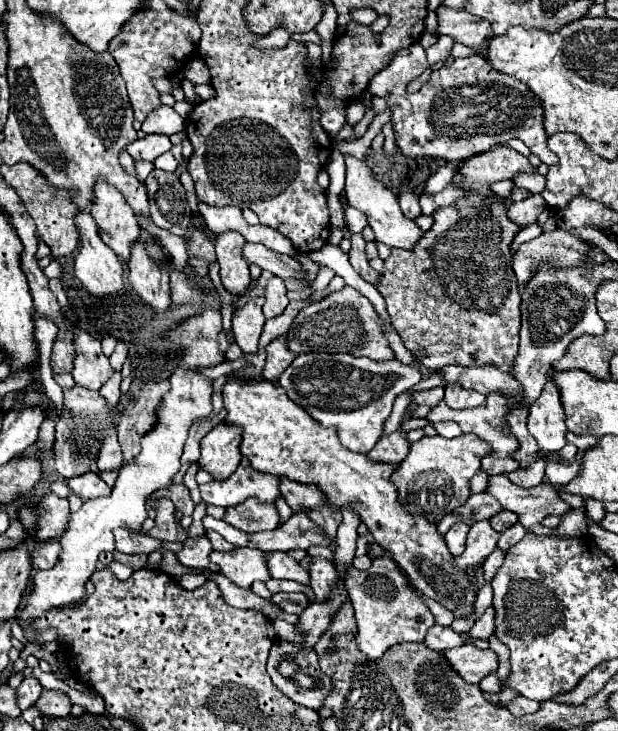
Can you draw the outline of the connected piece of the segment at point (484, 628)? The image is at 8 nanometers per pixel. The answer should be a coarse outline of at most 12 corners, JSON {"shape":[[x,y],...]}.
{"shape":[[489,606],[467,634],[487,640],[495,630],[495,608]]}

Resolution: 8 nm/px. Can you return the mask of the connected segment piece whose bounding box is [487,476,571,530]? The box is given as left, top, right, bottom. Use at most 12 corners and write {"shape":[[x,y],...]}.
{"shape":[[507,476],[489,480],[487,492],[515,512],[527,530],[571,506],[549,482],[521,488]]}

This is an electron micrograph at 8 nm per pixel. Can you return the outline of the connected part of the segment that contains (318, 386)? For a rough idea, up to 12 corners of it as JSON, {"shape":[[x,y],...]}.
{"shape":[[299,354],[287,396],[369,452],[421,364]]}

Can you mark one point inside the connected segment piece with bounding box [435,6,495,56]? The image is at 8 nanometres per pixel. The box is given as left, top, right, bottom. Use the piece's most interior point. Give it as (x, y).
(472, 31)

